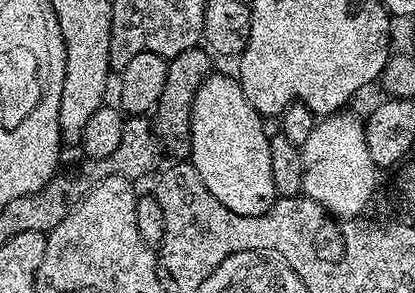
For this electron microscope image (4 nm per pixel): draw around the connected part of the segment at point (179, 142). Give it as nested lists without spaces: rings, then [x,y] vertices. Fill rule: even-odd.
[[[197,45],[195,47],[191,47],[190,49],[186,49],[182,53],[178,53],[173,59],[168,60],[168,72],[166,73],[166,85],[162,88],[162,97],[158,97],[158,105],[156,106],[156,110],[151,112],[150,122],[152,125],[152,130],[155,131],[157,140],[162,148],[163,154],[173,155],[171,158],[176,161],[184,161],[191,156],[192,153],[192,106],[194,105],[194,97],[196,96],[196,88],[202,85],[202,81],[207,79],[210,72],[213,70],[212,62],[214,62],[213,56],[209,54],[207,50],[203,46]]]

